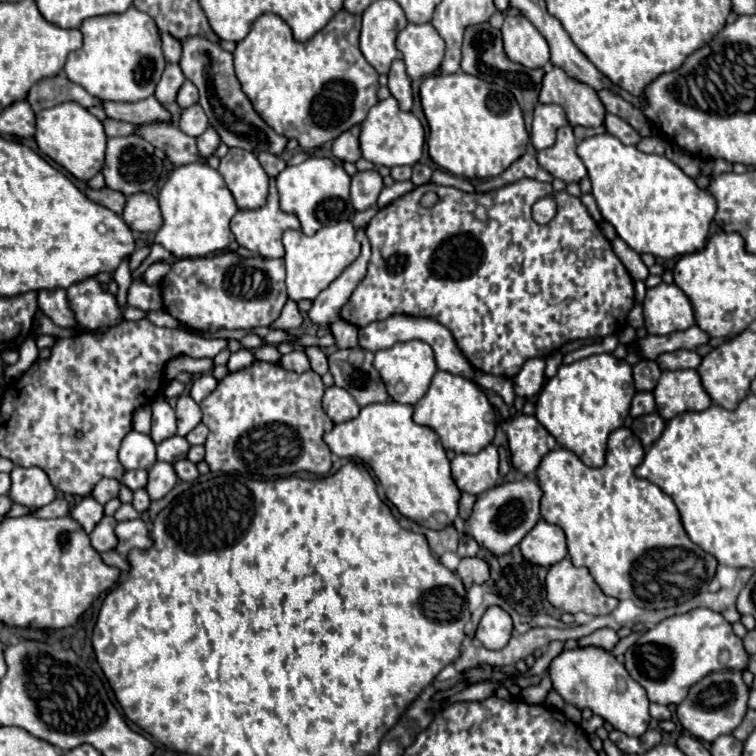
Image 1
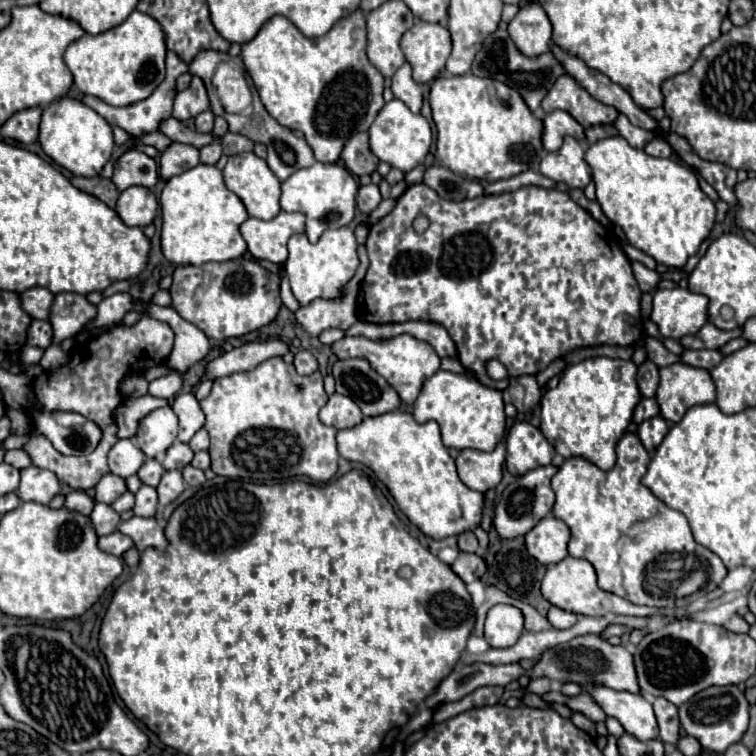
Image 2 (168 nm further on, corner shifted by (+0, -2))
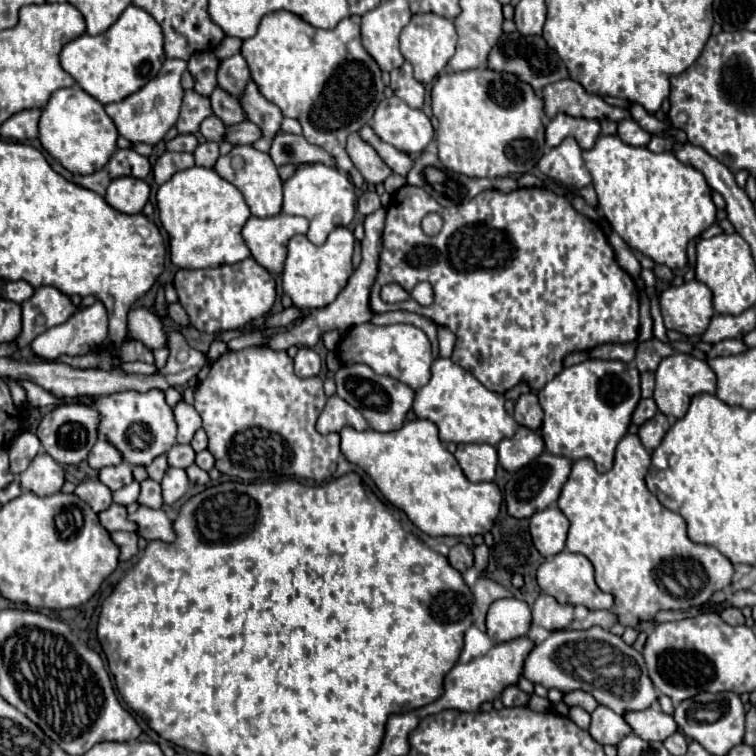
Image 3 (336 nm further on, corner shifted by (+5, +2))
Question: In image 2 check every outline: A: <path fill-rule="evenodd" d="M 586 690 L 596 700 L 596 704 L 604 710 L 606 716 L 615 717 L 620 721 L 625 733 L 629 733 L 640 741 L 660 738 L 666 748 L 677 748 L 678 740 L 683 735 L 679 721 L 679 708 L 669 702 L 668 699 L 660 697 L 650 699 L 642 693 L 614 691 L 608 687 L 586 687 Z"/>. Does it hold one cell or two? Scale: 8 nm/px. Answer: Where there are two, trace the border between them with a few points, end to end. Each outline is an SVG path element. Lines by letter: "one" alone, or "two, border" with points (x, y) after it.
A: two, border (652, 699), (652, 709), (657, 722), (659, 737)

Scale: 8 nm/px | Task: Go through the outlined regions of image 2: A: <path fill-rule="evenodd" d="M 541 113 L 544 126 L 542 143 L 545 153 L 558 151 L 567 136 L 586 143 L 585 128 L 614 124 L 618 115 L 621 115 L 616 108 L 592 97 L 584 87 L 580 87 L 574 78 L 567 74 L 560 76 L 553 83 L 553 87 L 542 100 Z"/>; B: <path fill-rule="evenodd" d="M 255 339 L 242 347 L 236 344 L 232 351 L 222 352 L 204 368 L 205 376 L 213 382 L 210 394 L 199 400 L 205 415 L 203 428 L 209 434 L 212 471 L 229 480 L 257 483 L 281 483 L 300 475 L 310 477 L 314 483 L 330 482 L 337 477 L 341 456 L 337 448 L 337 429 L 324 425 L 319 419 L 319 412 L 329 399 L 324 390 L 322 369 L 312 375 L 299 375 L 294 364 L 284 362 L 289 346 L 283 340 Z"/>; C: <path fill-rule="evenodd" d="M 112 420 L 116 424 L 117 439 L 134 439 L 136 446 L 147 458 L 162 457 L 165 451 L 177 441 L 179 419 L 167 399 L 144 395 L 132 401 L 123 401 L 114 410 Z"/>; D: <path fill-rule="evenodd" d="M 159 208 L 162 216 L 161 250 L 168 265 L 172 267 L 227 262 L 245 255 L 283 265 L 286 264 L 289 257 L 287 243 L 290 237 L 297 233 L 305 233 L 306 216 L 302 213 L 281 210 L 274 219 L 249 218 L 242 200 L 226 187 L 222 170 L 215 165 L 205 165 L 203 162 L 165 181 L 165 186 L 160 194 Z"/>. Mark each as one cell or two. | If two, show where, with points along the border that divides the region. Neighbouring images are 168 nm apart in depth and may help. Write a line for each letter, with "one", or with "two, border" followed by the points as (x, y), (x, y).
A: two, border (542, 115), (556, 109), (565, 110), (584, 128)
B: two, border (282, 358), (279, 356), (267, 358), (249, 370), (233, 372), (221, 376), (213, 382)
C: two, border (169, 403), (150, 410), (138, 422), (134, 438)
D: two, border (248, 217), (239, 227), (239, 232), (246, 243), (248, 254)

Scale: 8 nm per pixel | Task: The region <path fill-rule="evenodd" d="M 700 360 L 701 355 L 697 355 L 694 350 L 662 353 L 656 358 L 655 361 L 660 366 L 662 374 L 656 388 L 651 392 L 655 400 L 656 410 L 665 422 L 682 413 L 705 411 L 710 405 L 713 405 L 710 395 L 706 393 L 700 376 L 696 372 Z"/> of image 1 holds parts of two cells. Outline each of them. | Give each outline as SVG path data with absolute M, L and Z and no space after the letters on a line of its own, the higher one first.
M679 350L672 353L662 353L655 361L662 371L674 371L684 369L696 370L700 360L701 355L697 355L694 350Z
M694 369L662 371L651 392L656 410L665 422L682 413L705 411L713 405Z

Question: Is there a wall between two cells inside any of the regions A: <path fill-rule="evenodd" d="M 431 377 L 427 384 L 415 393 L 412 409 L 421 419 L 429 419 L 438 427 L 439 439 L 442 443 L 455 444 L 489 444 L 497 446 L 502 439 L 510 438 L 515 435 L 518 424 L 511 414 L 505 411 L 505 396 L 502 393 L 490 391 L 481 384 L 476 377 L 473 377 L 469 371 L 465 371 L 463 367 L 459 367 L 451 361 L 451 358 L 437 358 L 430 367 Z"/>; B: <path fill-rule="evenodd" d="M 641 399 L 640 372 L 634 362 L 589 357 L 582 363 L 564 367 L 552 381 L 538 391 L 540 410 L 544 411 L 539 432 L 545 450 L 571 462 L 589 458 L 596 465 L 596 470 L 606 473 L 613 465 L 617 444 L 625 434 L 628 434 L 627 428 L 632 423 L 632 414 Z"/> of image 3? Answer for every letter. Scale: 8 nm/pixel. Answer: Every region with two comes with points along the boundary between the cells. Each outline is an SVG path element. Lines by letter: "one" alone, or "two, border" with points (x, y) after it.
A: one
B: one

